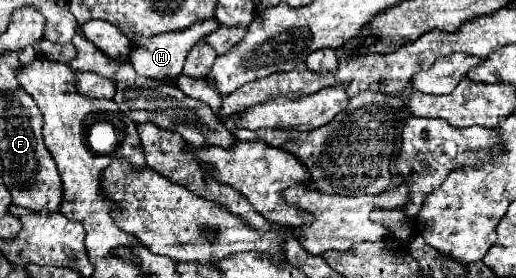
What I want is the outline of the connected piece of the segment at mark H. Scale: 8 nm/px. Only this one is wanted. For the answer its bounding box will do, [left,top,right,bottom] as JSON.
[131,18,219,84]

